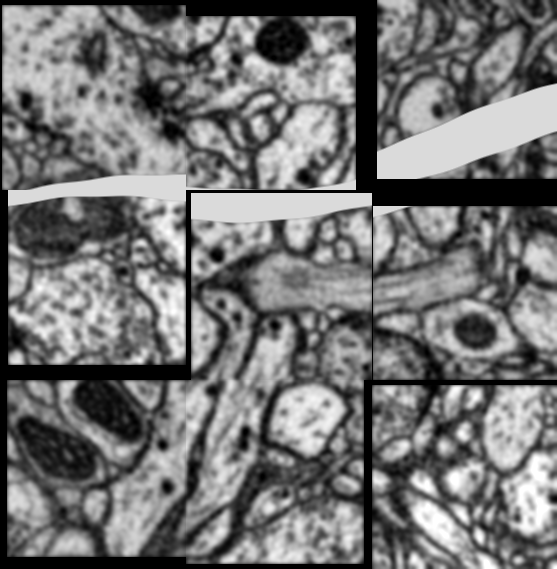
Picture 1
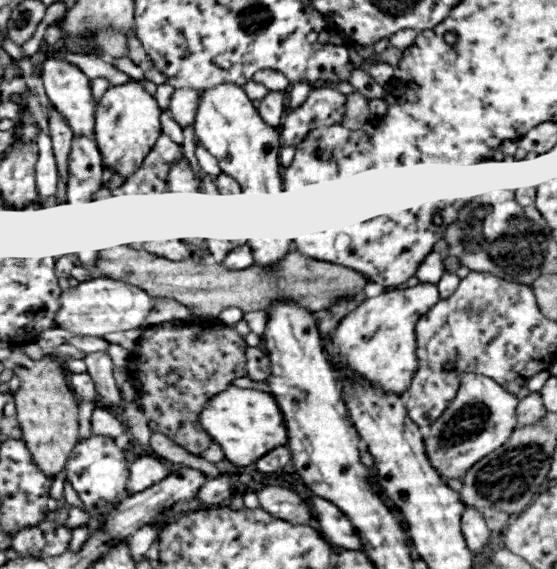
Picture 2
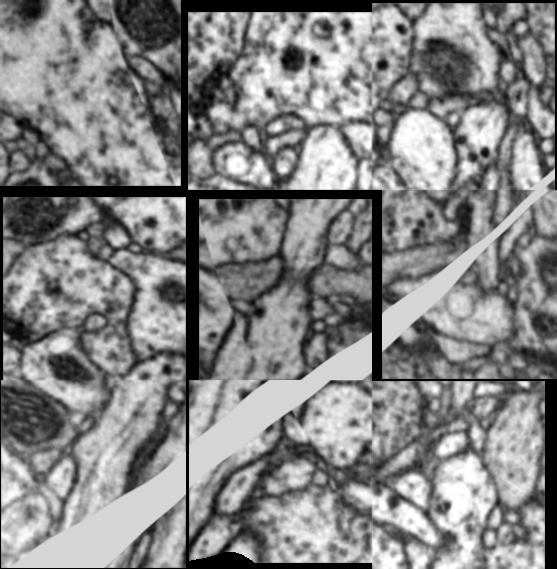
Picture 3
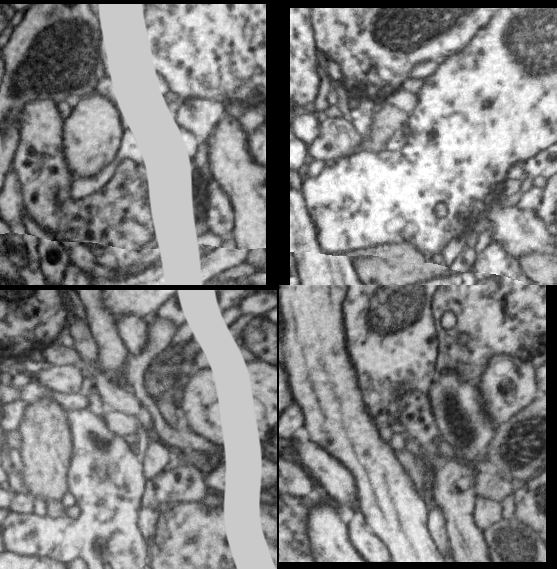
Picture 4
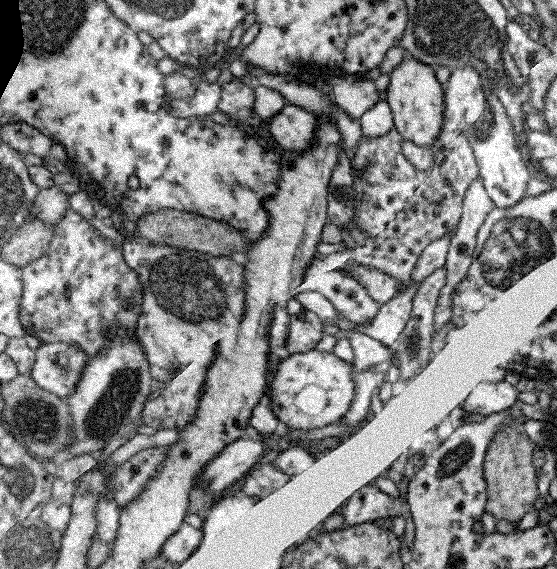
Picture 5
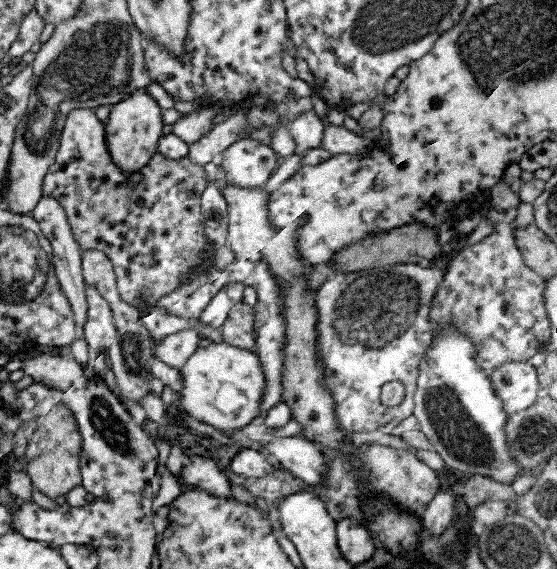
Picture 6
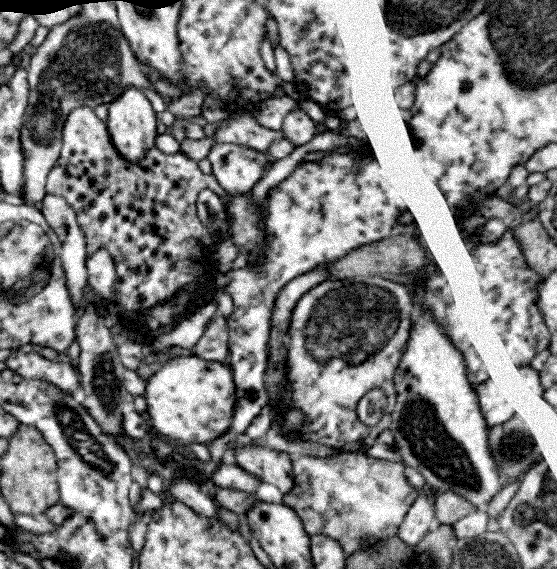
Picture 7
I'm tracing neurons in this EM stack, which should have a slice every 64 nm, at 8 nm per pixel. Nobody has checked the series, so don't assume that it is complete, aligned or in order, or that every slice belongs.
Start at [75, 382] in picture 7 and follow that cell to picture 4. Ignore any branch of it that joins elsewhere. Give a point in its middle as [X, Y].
[67, 379]

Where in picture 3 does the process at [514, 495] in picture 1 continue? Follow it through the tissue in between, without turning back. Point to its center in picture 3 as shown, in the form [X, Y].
[538, 518]

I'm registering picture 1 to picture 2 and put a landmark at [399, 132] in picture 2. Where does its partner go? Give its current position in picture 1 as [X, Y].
[151, 139]

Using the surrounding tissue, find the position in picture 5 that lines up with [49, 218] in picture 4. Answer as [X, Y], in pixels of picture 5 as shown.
[441, 216]

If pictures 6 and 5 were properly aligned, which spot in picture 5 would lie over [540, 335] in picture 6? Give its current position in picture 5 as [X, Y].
[30, 319]

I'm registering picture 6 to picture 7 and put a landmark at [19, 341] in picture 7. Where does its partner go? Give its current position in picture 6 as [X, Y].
[26, 341]

